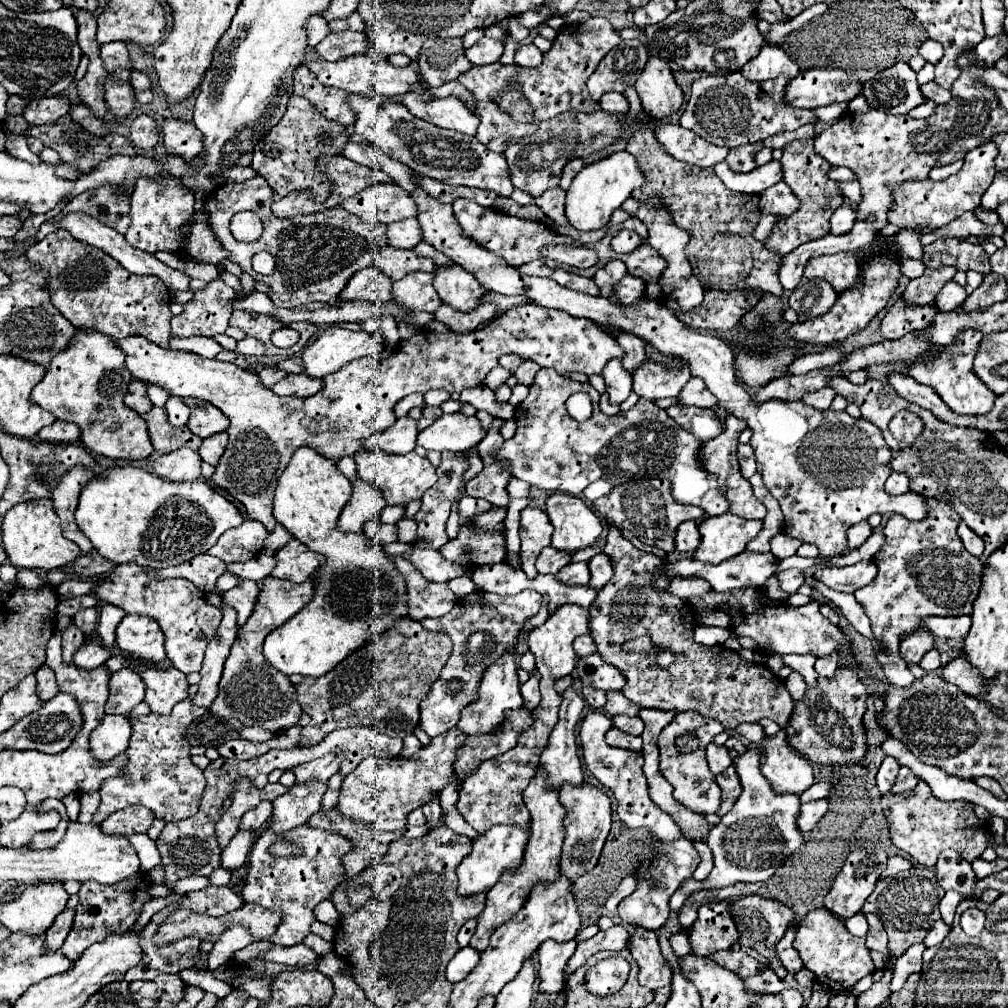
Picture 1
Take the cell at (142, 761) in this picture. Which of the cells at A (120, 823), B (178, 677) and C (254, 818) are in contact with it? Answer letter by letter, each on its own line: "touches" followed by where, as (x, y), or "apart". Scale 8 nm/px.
A: touches (127, 807)
B: touches (171, 709)
C: apart

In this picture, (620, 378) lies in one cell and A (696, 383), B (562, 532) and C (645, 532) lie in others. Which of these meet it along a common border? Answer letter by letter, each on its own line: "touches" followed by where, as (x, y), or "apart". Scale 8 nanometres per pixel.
A: apart
B: apart
C: apart

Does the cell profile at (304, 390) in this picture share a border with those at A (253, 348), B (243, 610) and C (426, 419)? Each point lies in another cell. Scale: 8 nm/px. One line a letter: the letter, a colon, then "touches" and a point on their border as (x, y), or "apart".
A: apart
B: apart
C: apart

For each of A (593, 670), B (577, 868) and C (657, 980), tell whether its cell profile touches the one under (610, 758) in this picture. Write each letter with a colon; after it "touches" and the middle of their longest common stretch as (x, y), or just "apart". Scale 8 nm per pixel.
A: apart
B: touches (607, 790)
C: touches (645, 928)

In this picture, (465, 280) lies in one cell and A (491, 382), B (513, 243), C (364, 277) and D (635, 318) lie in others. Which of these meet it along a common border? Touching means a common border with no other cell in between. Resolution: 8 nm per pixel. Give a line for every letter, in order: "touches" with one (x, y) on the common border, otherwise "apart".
A: apart
B: apart
C: apart
D: touches (472, 273)

